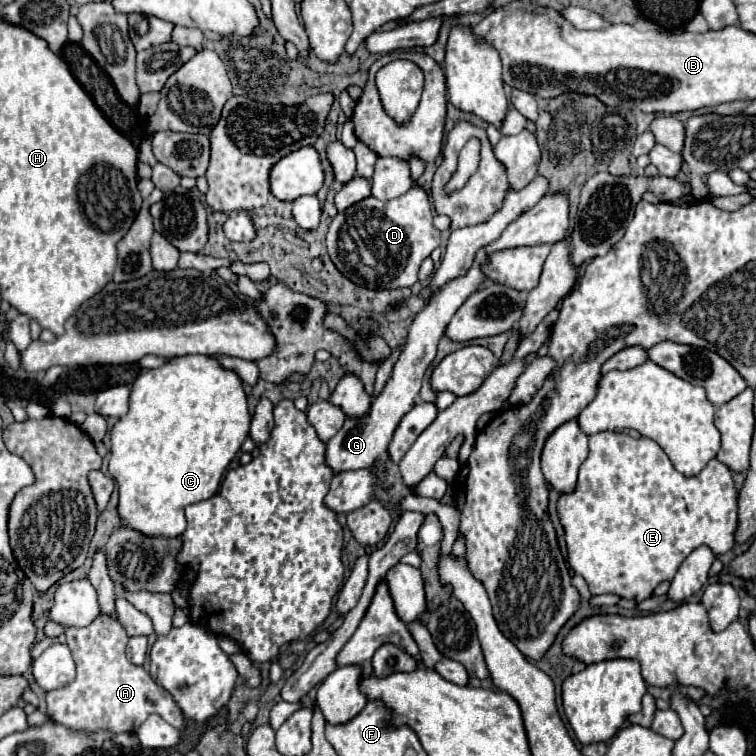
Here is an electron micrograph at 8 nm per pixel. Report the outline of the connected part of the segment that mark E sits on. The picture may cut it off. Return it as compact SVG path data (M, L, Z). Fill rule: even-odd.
M598 432L590 436L590 454L580 466L576 492L562 494L558 500L558 516L566 532L568 564L586 580L592 596L618 594L640 602L650 598L660 582L672 580L684 558L698 546L706 544L718 556L728 552L734 546L738 504L732 472L716 458L698 476L688 478L672 466L654 440L638 440L622 432Z

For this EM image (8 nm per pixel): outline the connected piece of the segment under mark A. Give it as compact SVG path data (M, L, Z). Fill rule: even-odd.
M100 614L90 626L66 628L66 638L78 672L74 682L46 694L48 716L52 720L74 730L106 730L114 734L134 732L150 714L160 714L178 730L188 724L170 692L158 686L142 666L128 662L124 654L128 634L118 620Z

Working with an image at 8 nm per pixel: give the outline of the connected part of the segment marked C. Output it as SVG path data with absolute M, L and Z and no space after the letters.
M180 356L158 370L144 370L132 384L130 410L120 418L110 436L108 472L118 484L118 514L122 526L138 530L144 536L176 538L186 530L184 508L208 500L220 488L222 476L240 450L250 430L250 412L240 376L224 370L210 356Z

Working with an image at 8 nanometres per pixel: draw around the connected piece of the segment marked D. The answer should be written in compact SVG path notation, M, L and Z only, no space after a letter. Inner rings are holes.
M412 188L400 198L394 200L378 200L378 198L366 198L364 202L358 202L356 206L350 206L344 212L338 212L338 216L332 220L328 234L326 234L326 246L328 254L334 262L334 266L354 284L364 288L406 288L412 286L418 280L418 268L422 260L430 256L434 248L440 246L440 232L432 226L432 202L424 188Z

